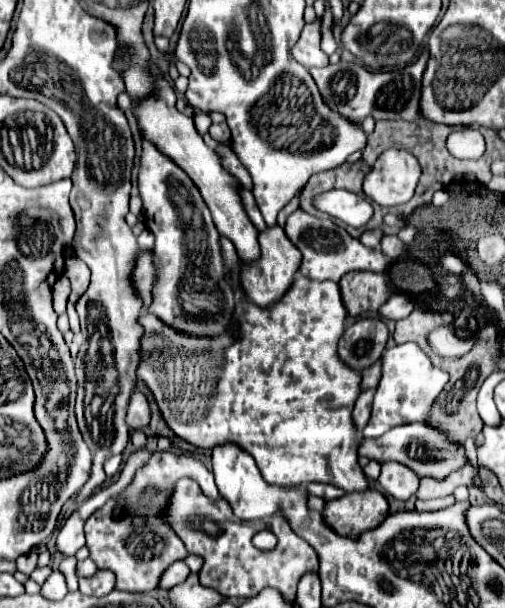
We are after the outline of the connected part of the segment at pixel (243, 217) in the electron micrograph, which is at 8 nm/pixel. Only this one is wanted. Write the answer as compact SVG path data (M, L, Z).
M154 66L154 72L158 72L158 84L162 84L162 100L146 100L146 104L138 104L138 108L134 108L134 114L138 118L138 126L142 128L142 134L152 144L158 144L158 148L162 152L166 152L184 172L188 172L188 176L194 180L194 184L202 192L202 196L204 196L204 200L212 212L212 218L214 218L218 232L234 244L240 260L242 262L260 260L258 230L254 228L254 224L250 222L250 218L244 210L242 196L240 196L242 184L222 166L220 154L204 144L202 136L194 128L194 120L176 110L174 88L160 76L160 70L156 66Z

